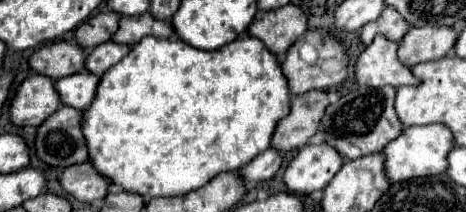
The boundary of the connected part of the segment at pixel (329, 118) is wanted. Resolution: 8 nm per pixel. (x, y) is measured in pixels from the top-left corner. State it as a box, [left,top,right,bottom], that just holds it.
[320,86,402,160]

